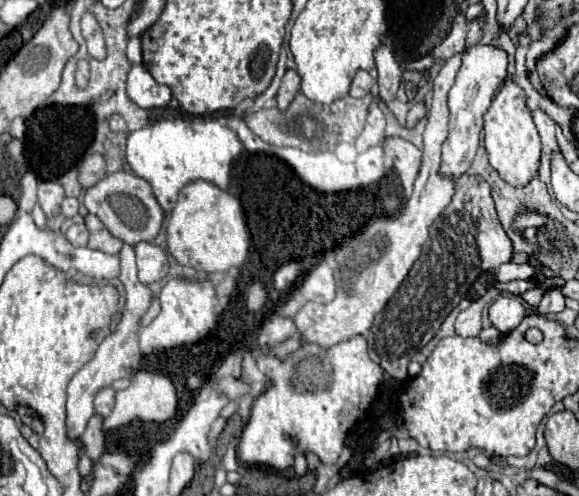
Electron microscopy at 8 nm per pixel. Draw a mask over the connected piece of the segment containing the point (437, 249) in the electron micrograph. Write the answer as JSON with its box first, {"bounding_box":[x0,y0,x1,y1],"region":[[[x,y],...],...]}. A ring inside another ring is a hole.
{"bounding_box":[368,174,512,380],"region":[[[476,174],[468,176],[464,186],[456,188],[448,208],[430,228],[430,238],[424,244],[422,256],[416,260],[386,308],[376,316],[374,326],[368,332],[370,358],[374,358],[374,362],[378,362],[392,378],[404,380],[414,354],[424,342],[434,338],[446,316],[452,312],[452,304],[458,306],[466,296],[470,282],[474,282],[480,272],[510,262],[512,254],[512,242],[496,216],[488,182]]]}

